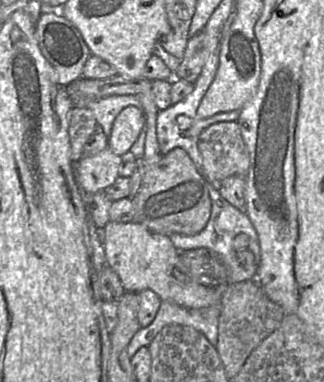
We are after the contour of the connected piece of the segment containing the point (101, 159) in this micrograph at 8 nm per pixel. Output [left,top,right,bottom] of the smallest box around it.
[74,147,120,194]

